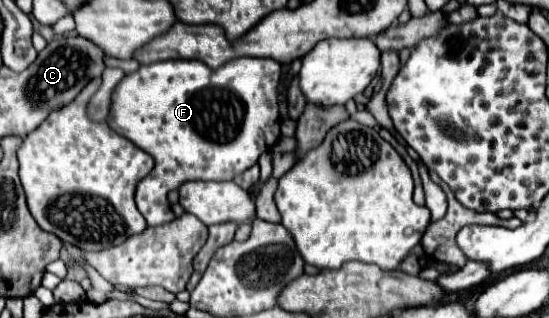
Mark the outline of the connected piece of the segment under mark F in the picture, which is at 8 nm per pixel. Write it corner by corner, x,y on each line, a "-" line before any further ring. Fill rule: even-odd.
233,58
227,66
211,70
195,60
163,60
127,74
113,90
107,124
121,136
127,136
141,150
155,158
155,168
137,184
135,202
149,226
171,222
175,214
169,208
167,194
187,180
233,180
233,176
251,168
263,152
279,140
277,86
281,64
273,58

